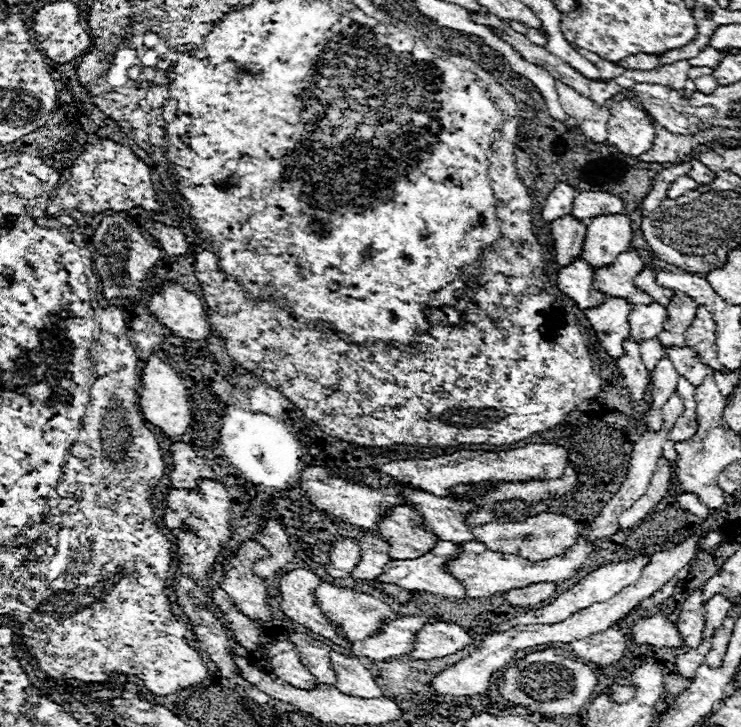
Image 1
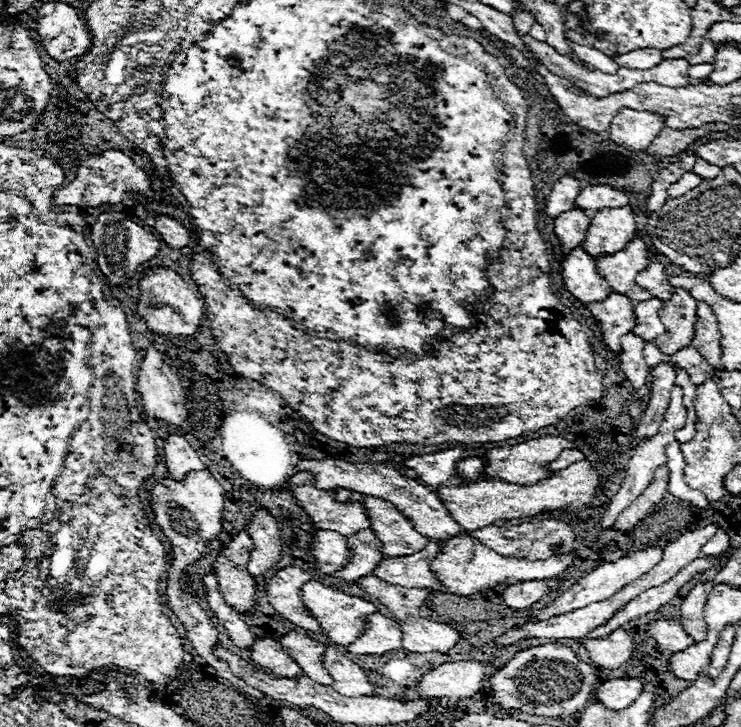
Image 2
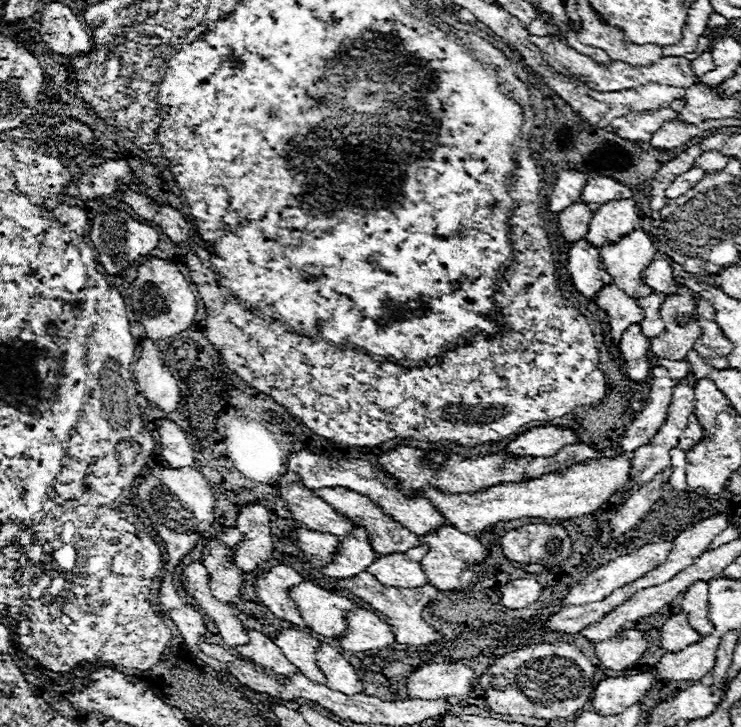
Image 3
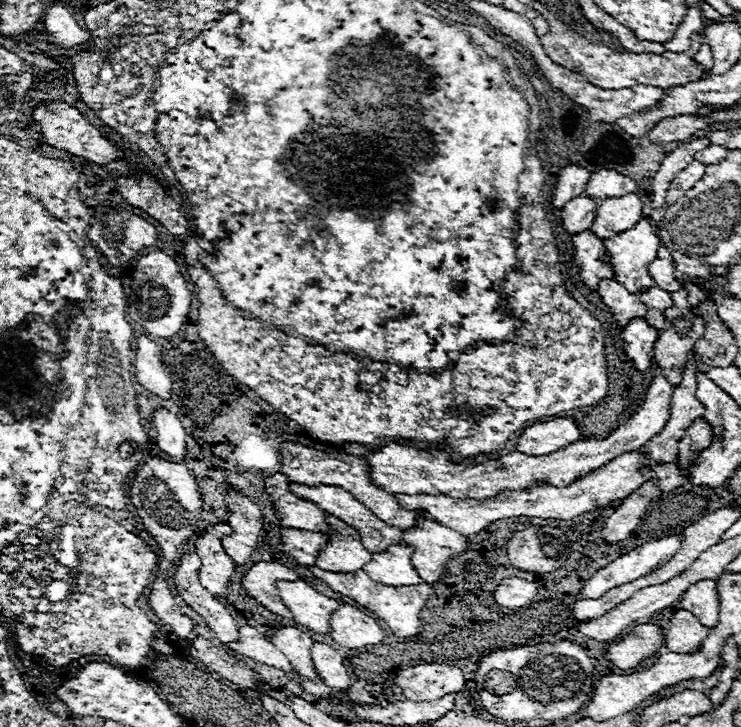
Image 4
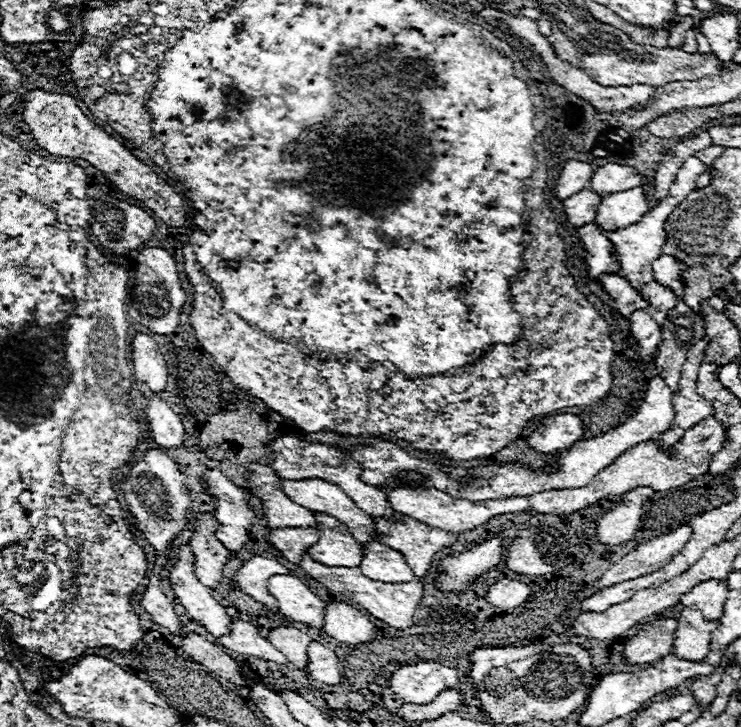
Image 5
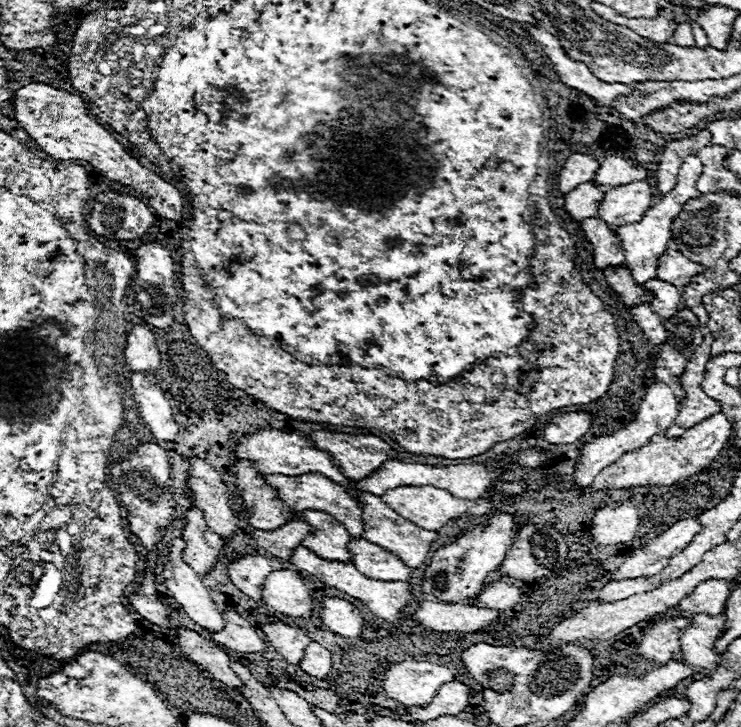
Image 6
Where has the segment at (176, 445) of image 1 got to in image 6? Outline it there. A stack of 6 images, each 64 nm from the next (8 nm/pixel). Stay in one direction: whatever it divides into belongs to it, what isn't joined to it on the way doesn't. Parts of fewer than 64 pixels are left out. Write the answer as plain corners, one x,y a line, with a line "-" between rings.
132,372
130,390
136,400
136,408
144,424
158,440
174,440
178,434
178,424
174,422
172,406
160,386
156,384
154,374

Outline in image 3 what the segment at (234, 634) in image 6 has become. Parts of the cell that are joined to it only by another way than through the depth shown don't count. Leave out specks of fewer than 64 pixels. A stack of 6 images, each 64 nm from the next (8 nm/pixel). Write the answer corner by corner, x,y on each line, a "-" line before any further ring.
246,630
246,632
248,632
248,644
236,646
236,650
242,656
254,660
260,666
272,668
274,672
284,674
284,676
290,676
290,674
298,672
298,668
288,662
288,658
280,652
280,648
268,636
260,634
256,630

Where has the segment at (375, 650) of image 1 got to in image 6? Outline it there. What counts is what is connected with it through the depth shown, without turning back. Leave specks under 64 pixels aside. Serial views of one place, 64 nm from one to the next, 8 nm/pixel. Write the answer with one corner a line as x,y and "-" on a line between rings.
324,596
320,600
320,620
338,636
354,638
364,630
364,622
360,610
336,596

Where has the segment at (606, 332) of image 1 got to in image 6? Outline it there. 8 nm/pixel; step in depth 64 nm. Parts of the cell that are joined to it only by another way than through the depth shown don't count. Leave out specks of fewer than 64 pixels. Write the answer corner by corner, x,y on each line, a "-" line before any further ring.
608,266
604,270
604,274
608,278
610,288
622,298
622,302
626,306
634,306
634,304
640,304
640,302
650,302
654,298
652,290
646,290
640,284
634,282
632,272
626,266

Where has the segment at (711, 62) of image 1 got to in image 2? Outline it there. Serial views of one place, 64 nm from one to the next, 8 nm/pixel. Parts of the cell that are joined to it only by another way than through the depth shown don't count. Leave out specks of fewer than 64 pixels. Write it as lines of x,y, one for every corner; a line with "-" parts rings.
704,40
702,46
700,46
700,52
694,54
694,56
686,56
686,60
690,64
698,64
698,62
712,62
714,60
714,54
716,54
716,46
710,42
710,40

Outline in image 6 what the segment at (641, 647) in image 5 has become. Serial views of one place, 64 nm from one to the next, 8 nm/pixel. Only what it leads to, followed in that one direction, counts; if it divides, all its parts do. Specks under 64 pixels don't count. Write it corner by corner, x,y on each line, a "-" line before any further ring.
672,618
666,622
656,622
644,636
638,646
638,654
642,654
648,660
666,664
670,660
686,662
682,650
680,650
680,636
684,628
690,626
692,620
688,618

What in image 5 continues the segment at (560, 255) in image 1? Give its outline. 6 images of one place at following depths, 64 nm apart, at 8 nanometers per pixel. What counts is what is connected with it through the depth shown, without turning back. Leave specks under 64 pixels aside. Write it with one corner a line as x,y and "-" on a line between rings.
584,188
584,190
576,192
568,200
564,200
564,212
566,212
568,222
576,228
592,222
600,202
602,202
602,196
592,192
590,188

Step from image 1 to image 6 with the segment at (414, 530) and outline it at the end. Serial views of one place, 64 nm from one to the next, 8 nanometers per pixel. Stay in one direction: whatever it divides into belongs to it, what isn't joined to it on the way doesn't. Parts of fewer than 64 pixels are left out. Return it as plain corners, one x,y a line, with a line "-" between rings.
308,472
302,476
284,476
284,474
264,474
266,484
270,484
276,492
278,492
278,500
284,502
286,506
294,508
294,510
320,510
320,512
328,512
330,516
334,516
338,522
342,522
342,526
350,532
352,538
360,538
362,534
362,510
358,508
358,504
346,494
346,490
332,482
330,478
318,474
318,472

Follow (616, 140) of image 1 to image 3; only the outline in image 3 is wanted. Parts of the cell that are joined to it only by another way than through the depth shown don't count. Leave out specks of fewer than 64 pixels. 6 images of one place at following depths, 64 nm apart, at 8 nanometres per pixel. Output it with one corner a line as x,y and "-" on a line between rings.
678,98
670,106
664,106
658,110
634,112
634,114
628,114
626,118
616,118
612,122
612,128
616,130
618,136
624,136
626,140
648,142
652,132
656,132
664,120
676,118
682,110
684,110
684,100

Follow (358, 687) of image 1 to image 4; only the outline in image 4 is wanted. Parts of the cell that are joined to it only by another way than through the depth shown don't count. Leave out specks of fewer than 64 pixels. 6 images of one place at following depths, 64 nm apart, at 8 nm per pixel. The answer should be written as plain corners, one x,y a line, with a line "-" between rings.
314,642
310,654
312,654
314,670
326,686
330,686
330,688
348,688
350,686
350,676
342,664
342,656
334,648
330,648
328,644
322,644
322,642

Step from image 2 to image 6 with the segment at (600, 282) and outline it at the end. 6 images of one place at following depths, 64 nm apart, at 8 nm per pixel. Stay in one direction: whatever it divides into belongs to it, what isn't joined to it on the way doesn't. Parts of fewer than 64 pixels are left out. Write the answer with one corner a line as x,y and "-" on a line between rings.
598,216
586,218
582,222
582,230
594,248
592,254
594,254
594,264
598,268
626,264
618,236
612,228
608,228
604,220
600,220

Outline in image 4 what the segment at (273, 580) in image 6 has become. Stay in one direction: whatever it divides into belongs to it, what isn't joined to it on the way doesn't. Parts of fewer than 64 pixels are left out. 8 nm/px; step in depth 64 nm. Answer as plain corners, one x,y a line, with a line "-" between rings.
278,580
276,588
280,594
280,600
294,616
294,622
310,630
316,630
320,634
328,634
330,612
334,612
342,602
316,592
302,580
296,580
296,582

